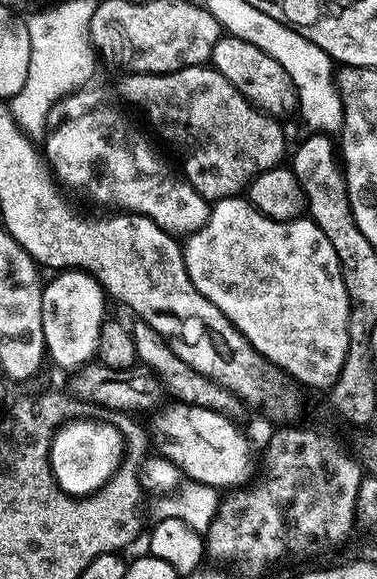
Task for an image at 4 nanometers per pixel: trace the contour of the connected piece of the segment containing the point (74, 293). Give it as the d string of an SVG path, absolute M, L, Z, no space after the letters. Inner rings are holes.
M59 271L42 289L42 328L49 362L71 373L86 367L99 354L102 324L108 318L108 296L86 271Z

